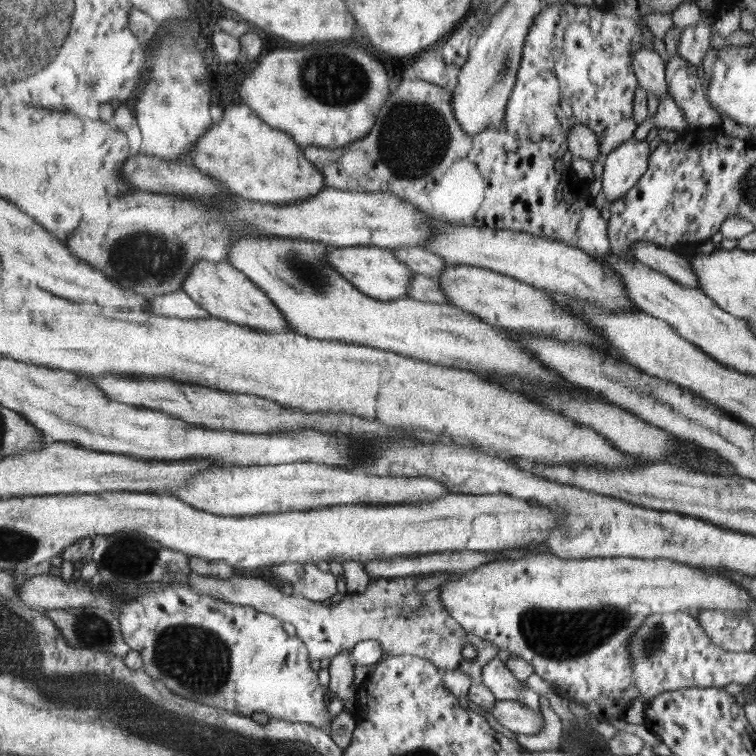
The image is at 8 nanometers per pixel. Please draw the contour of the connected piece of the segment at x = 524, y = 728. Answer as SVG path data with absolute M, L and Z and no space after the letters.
M497 700L491 713L498 724L515 734L539 734L544 724L540 710L532 710L518 701Z

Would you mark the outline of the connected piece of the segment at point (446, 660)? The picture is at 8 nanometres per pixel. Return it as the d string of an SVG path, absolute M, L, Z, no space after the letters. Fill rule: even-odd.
M190 571L184 576L188 580L186 584L195 591L206 593L206 596L212 596L222 601L228 601L238 605L247 605L248 607L258 609L259 612L278 617L283 623L290 623L296 627L296 636L306 645L309 652L308 660L316 661L322 659L332 659L340 653L350 652L357 643L361 641L377 641L384 653L389 656L412 655L431 661L436 668L444 670L458 670L472 678L473 682L482 681L482 669L488 665L492 659L498 656L499 648L494 644L483 640L475 640L473 635L462 628L459 622L452 618L440 601L441 590L435 588L428 592L419 591L417 584L421 578L428 574L418 574L405 577L391 578L373 578L363 593L349 594L348 600L342 600L338 604L325 605L321 602L307 600L299 595L286 596L280 591L277 584L269 583L260 577L242 577L231 576L228 580L220 580L211 576L200 576ZM475 642L477 655L474 660L466 660L463 651L466 644Z

